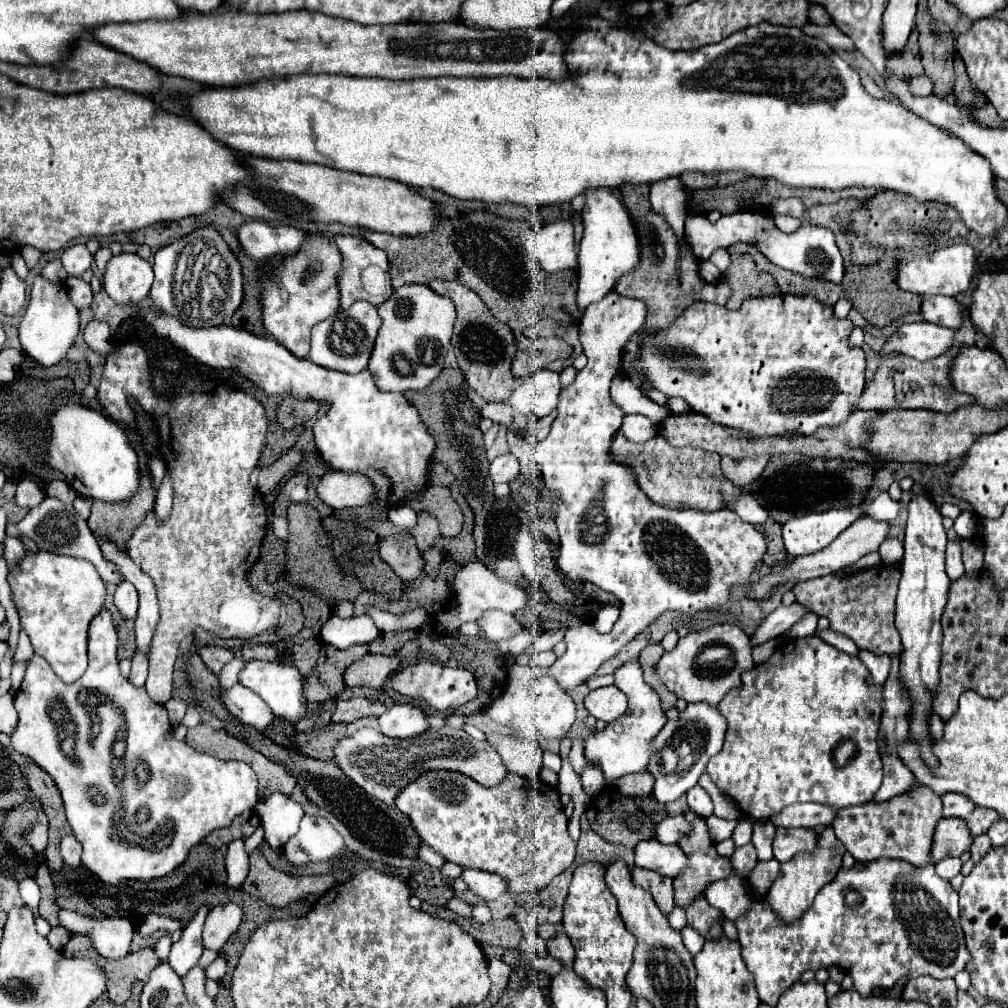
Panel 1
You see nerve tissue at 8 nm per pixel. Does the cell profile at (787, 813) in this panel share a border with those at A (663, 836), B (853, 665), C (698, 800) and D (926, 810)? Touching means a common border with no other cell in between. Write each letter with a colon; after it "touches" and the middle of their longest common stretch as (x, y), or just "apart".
A: apart
B: touches (803, 803)
C: apart
D: touches (833, 817)

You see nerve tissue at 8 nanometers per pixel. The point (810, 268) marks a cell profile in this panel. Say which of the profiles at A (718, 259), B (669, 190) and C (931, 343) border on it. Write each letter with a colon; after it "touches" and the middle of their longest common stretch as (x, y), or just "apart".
A: touches (716, 250)
B: touches (684, 227)
C: apart

